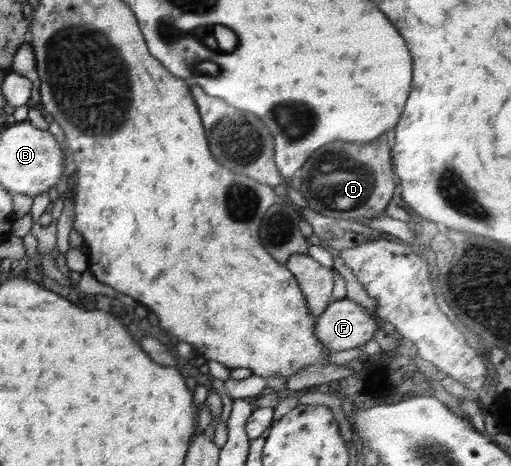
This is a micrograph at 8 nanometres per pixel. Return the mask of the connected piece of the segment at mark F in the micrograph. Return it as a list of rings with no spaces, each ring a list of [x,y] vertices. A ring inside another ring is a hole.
[[[348,298],[330,302],[325,311],[315,320],[315,323],[314,335],[330,352],[363,347],[367,341],[374,338],[376,328],[382,326],[379,319],[368,315],[364,307]]]

